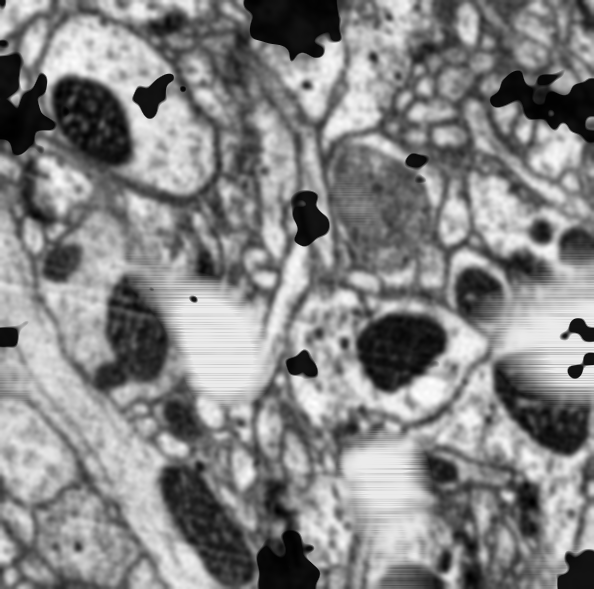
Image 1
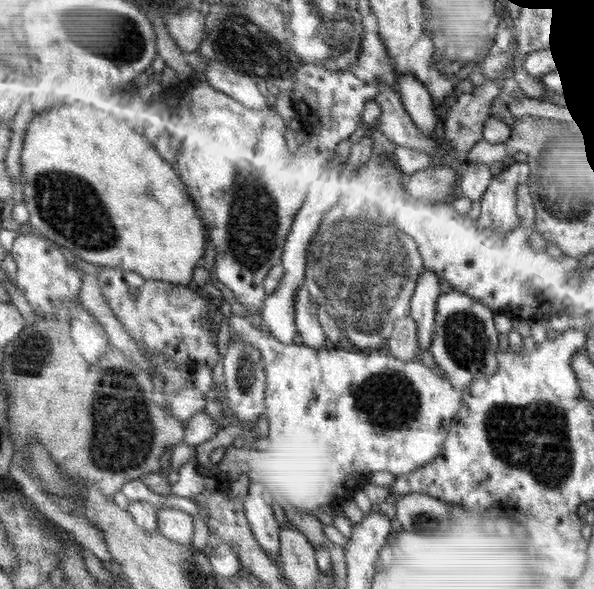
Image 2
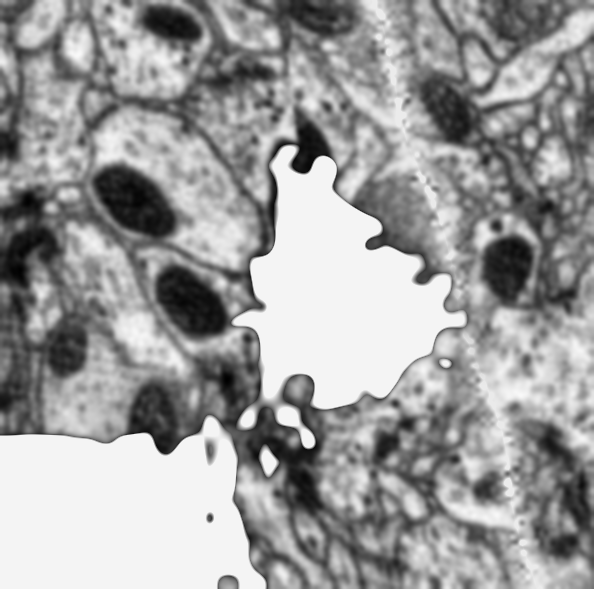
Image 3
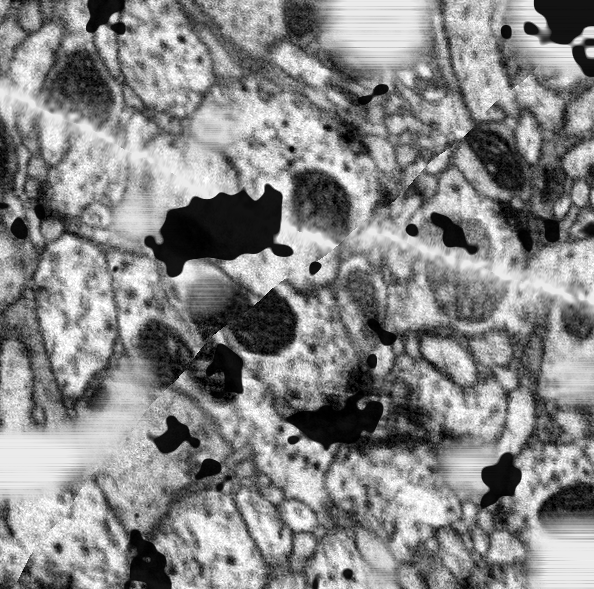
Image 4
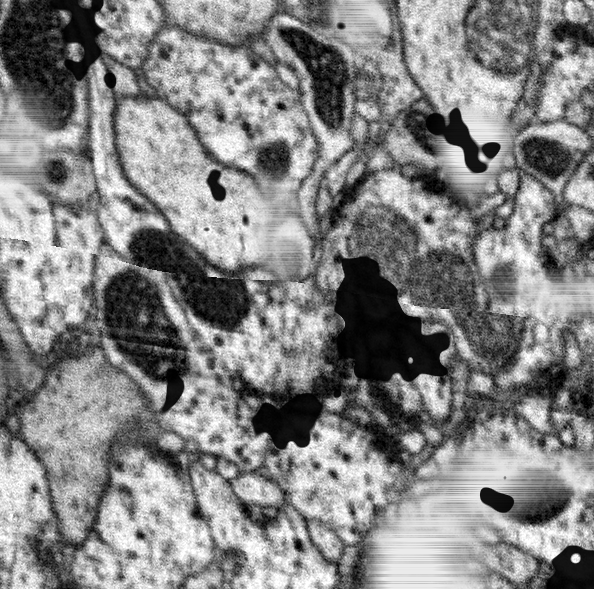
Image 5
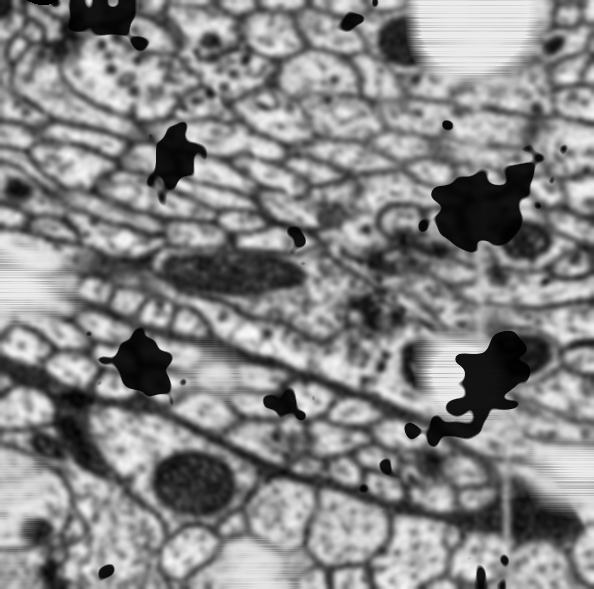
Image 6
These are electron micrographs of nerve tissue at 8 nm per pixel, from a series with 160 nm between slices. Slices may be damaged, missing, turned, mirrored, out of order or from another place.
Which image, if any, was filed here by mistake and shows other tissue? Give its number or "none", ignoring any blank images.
6

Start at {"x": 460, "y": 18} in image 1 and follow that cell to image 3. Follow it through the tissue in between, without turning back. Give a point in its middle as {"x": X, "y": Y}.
{"x": 480, "y": 68}

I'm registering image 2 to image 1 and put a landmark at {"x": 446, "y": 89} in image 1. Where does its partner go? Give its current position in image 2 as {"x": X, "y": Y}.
{"x": 396, "y": 139}

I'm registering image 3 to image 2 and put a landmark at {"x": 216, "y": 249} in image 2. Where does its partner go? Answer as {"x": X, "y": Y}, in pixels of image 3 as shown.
{"x": 264, "y": 234}

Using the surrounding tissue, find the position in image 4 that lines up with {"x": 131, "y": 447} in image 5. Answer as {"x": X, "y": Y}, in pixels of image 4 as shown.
{"x": 180, "y": 474}

